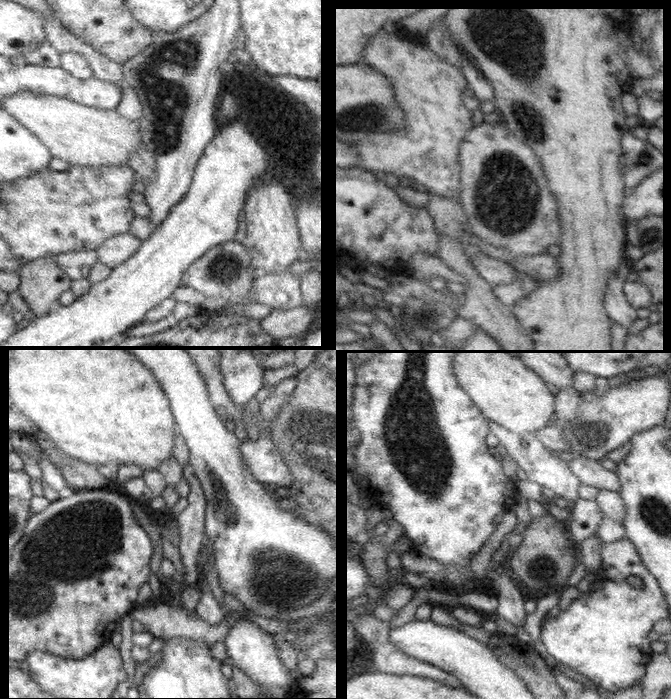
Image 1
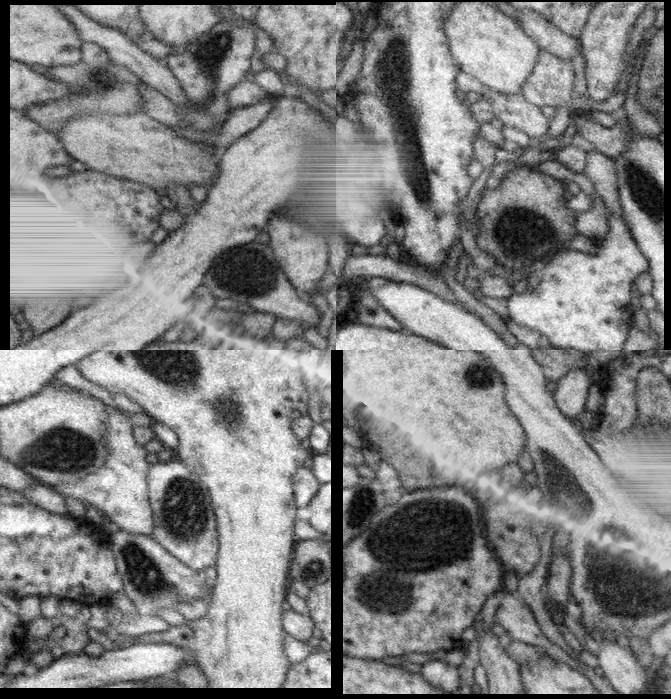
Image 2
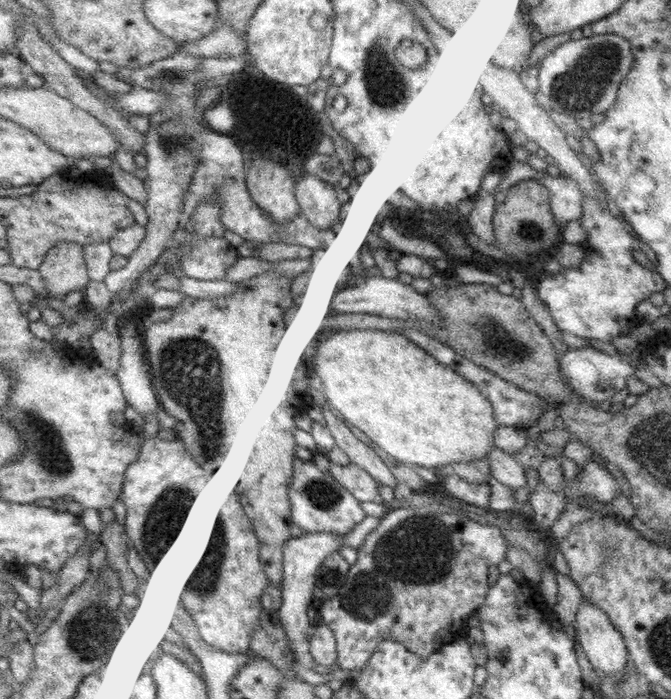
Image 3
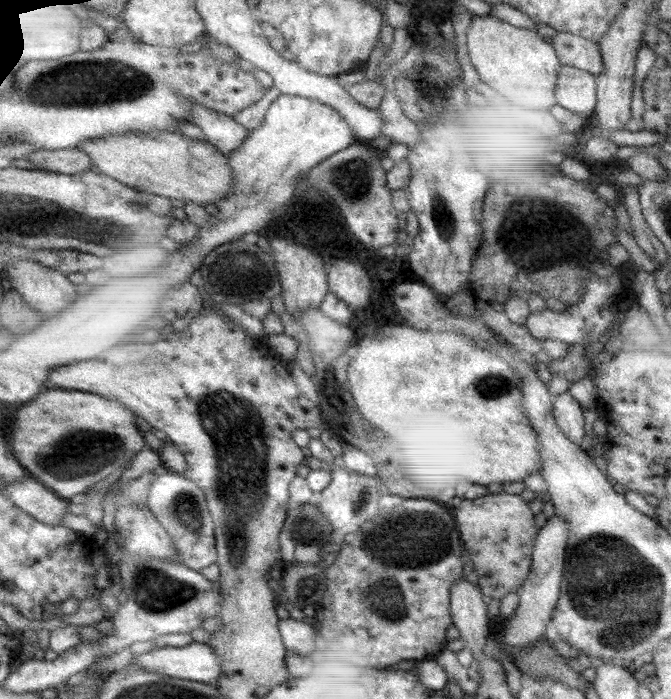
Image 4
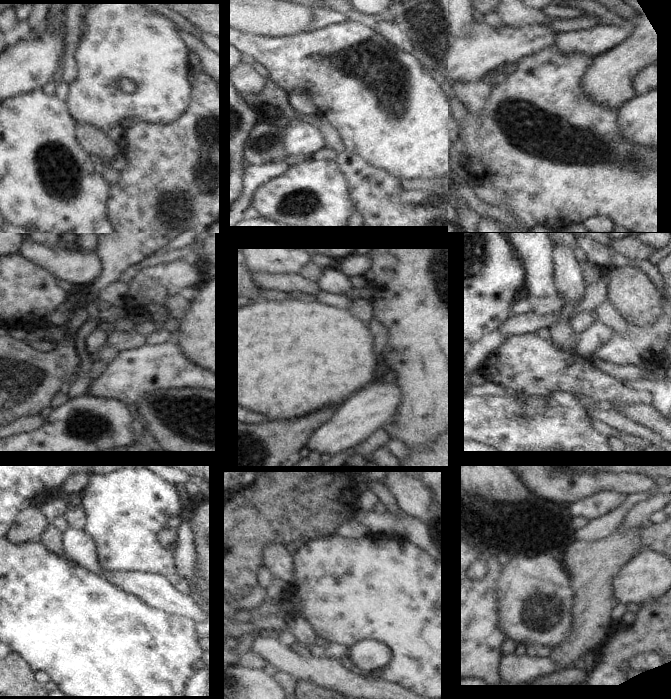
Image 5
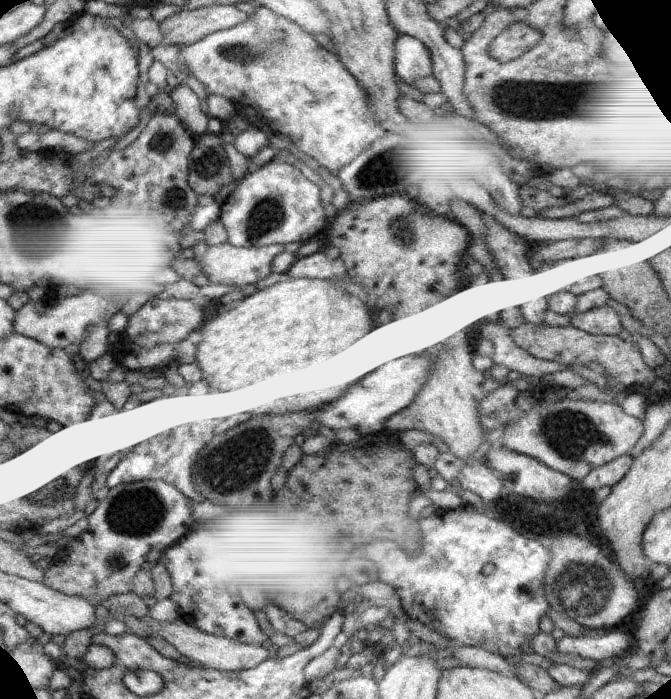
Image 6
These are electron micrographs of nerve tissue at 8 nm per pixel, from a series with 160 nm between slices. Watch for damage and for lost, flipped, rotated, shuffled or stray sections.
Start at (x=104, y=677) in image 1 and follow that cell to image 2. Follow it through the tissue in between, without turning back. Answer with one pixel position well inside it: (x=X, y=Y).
(x=440, y=675)

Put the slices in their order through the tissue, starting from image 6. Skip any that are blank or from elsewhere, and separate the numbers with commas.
6, 5, 3, 1, 2, 4

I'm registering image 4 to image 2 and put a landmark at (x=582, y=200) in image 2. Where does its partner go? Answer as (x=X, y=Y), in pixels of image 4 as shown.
(x=595, y=202)

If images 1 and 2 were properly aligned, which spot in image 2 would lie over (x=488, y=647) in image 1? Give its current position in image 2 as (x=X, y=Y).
(x=455, y=303)

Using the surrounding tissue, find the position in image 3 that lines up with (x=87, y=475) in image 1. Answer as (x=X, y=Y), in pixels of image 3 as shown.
(x=418, y=483)

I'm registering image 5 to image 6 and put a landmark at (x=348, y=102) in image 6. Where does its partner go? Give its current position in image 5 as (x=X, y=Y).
(x=415, y=112)

